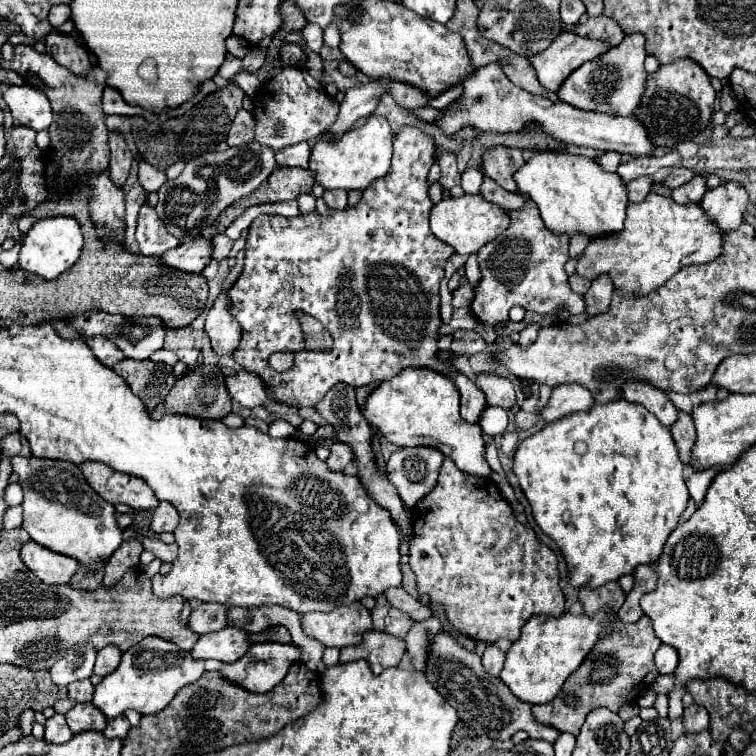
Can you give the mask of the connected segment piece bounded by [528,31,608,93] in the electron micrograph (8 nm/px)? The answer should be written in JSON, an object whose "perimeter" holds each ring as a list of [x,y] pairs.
{"perimeter":[[[564,31],[552,45],[550,49],[538,53],[538,55],[530,55],[528,61],[536,71],[536,79],[540,81],[540,85],[550,91],[556,93],[558,87],[562,85],[562,81],[574,71],[578,69],[582,63],[592,61],[594,57],[602,55],[602,51],[606,51],[608,47],[604,47],[600,41],[590,41],[586,37],[578,37],[572,31]]]}

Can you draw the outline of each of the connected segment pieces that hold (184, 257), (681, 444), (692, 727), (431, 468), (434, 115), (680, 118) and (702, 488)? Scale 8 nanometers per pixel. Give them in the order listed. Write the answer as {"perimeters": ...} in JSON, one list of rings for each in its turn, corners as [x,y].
{"perimeters":[[[[200,237],[162,253],[160,263],[184,273],[200,273],[210,263],[210,253],[212,253],[210,239]]],[[[680,411],[680,417],[678,417],[678,423],[674,423],[674,429],[672,431],[672,437],[676,441],[676,447],[678,447],[678,453],[680,453],[680,459],[686,467],[692,467],[692,447],[694,447],[694,441],[696,441],[696,429],[694,429],[694,423],[692,423],[692,417],[684,411]]],[[[696,703],[686,707],[684,715],[682,715],[682,723],[688,733],[698,733],[702,729],[708,729],[708,719],[710,719],[708,711]]],[[[404,447],[386,461],[388,479],[410,509],[436,487],[442,461],[444,455],[432,447]]],[[[423,107],[415,109],[412,112],[420,119],[435,122],[442,116],[443,110],[438,110],[432,107]]],[[[678,59],[670,65],[662,65],[656,73],[648,75],[646,93],[640,101],[640,107],[636,109],[636,117],[644,125],[652,145],[674,149],[678,143],[694,139],[708,127],[714,101],[716,91],[710,83],[708,73],[696,65],[696,61]]],[[[712,467],[712,469],[704,469],[704,471],[694,471],[694,473],[690,473],[686,485],[688,485],[690,497],[696,501],[698,507],[702,505],[704,495],[706,495],[712,479],[714,479],[722,469],[724,469],[724,467]]]]}

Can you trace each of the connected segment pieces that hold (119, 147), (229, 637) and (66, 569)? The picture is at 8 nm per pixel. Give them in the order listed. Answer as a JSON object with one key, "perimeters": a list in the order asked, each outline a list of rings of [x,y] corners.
{"perimeters":[[[[110,133],[110,179],[116,187],[124,187],[132,165],[132,153],[120,133]]],[[[224,627],[222,631],[202,635],[192,647],[190,655],[202,661],[218,659],[224,663],[234,663],[246,653],[246,649],[250,649],[248,633],[234,627]]],[[[28,541],[20,549],[20,557],[24,565],[44,583],[62,585],[68,583],[70,577],[78,569],[78,561],[70,561],[70,557],[62,557],[36,541]]]]}

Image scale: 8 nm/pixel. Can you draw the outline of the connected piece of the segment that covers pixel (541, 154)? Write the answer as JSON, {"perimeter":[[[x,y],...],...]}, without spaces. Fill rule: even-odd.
{"perimeter":[[[532,151],[530,159],[518,169],[516,183],[520,193],[528,195],[540,209],[544,225],[552,233],[566,233],[568,237],[574,237],[578,233],[596,239],[596,237],[606,237],[612,233],[618,233],[624,229],[624,219],[626,219],[626,185],[616,173],[606,173],[600,169],[600,165],[590,159],[590,157],[576,157],[568,153],[558,153],[558,151]]]}

